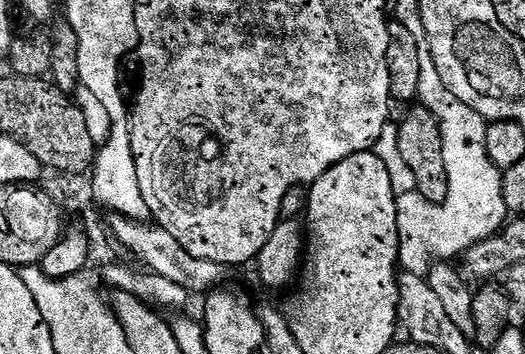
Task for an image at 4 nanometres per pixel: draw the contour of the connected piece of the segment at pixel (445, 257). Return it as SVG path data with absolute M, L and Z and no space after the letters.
M418 40L418 59L422 63L422 76L418 79L418 101L438 119L442 131L442 159L446 159L448 198L443 205L432 205L422 196L417 196L416 209L407 209L404 203L397 204L399 235L399 268L427 278L434 262L451 262L467 249L493 237L500 232L509 216L506 199L502 199L501 170L486 151L486 131L489 122L478 111L466 107L442 83L442 75L434 67L427 41Z

